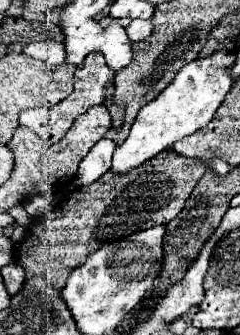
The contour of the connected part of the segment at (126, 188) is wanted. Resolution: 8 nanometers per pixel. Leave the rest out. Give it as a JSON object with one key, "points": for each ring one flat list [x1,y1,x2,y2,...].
{"points":[[162,151,128,175,114,177,108,171,98,181,78,187,50,213,38,219,36,225,30,225,30,239,24,239,20,247,16,247,18,263,26,269,26,277,44,273,50,285,62,289,70,271,82,265,92,249,98,249,106,241,172,221,182,211,204,171,206,165,200,159,188,159,176,151]]}

